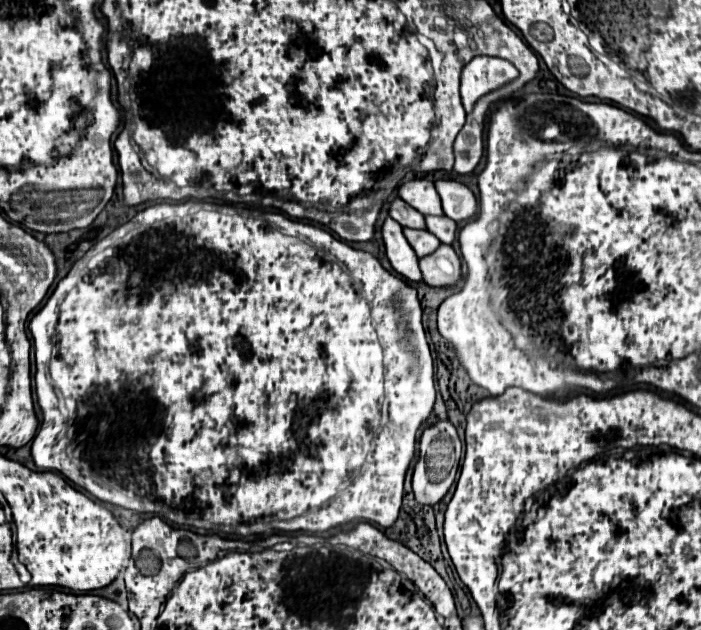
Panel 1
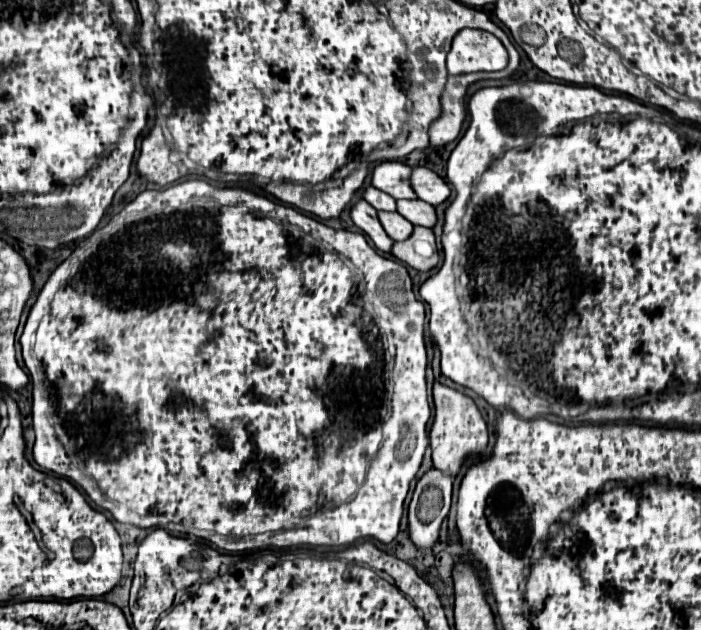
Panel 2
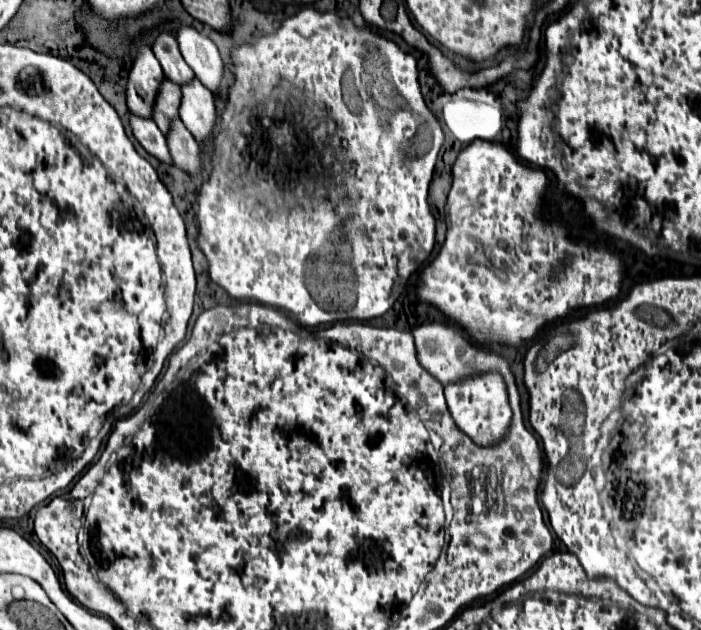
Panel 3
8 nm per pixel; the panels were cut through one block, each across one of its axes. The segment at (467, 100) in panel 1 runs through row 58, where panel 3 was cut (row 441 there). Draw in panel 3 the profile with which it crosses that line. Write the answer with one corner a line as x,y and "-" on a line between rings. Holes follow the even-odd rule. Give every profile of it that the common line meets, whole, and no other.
496,372
480,374
466,378
458,384
450,384
444,388
448,410
456,422
456,426
476,444
476,446
496,446
500,440
506,438
510,422
512,422
512,410
508,404
506,384

